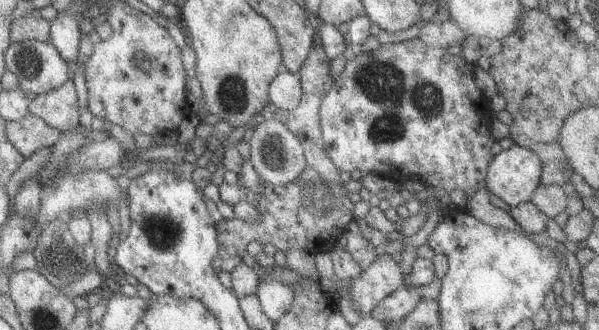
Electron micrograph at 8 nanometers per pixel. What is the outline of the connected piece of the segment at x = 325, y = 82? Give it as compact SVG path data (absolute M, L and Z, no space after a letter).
M317 36L313 39L311 51L297 70L301 86L300 102L289 111L276 111L275 119L280 121L299 140L305 167L302 172L290 182L283 185L273 185L260 180L261 187L257 191L243 187L240 183L227 184L224 181L217 186L219 200L232 206L240 200L248 202L259 213L257 222L244 221L232 217L220 219L215 223L217 251L211 262L211 267L216 271L230 272L244 256L246 245L250 241L258 241L263 245L272 245L280 252L288 252L291 248L309 252L308 249L316 248L324 240L336 239L345 224L353 219L353 204L346 197L344 187L338 177L338 169L328 158L319 125L319 106L322 97L328 92L332 84L329 58L324 54Z

